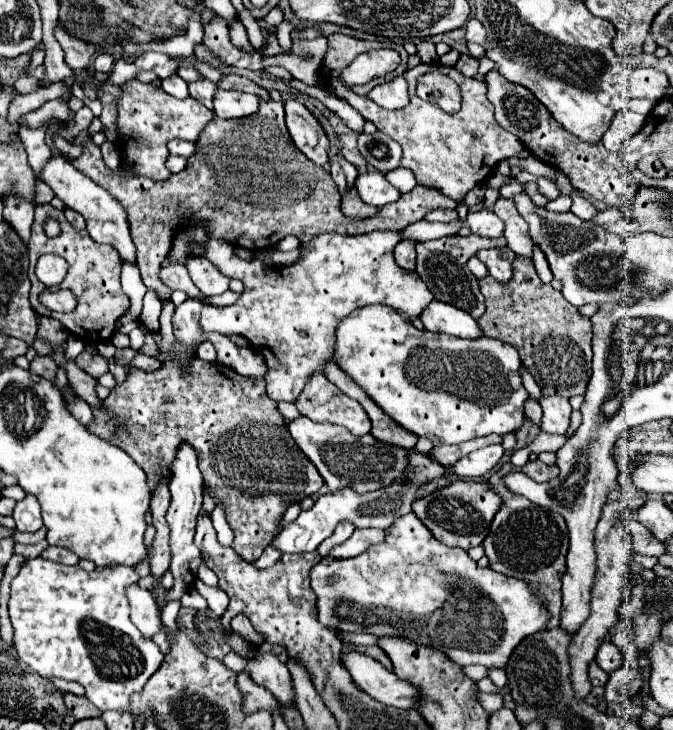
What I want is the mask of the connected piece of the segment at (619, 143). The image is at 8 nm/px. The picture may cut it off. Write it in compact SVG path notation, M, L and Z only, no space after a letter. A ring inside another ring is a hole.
M618 111L618 115L612 119L610 129L602 135L604 147L612 153L620 153L620 149L624 147L624 143L636 135L636 131L640 131L640 127L644 125L646 117L638 115L634 111Z

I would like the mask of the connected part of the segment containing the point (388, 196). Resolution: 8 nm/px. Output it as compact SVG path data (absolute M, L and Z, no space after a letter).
M362 173L356 179L358 195L366 205L382 207L386 203L394 203L400 197L400 191L392 187L382 173Z

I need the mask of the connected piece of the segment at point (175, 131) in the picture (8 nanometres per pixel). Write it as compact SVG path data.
M130 79L120 85L122 95L116 99L118 103L118 147L122 151L124 167L134 175L144 175L156 181L164 181L170 177L164 161L168 159L166 143L170 139L196 139L200 131L206 127L208 119L214 113L202 107L196 99L176 99L168 95L164 89L154 89L150 83L140 83L138 79Z

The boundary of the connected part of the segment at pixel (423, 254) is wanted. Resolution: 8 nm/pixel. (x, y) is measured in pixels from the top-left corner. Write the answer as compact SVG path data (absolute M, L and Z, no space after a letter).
M448 235L448 237L436 239L436 241L416 243L416 253L418 253L416 273L424 279L428 289L434 293L434 299L450 303L450 305L454 305L458 309L464 309L470 315L474 315L476 319L480 319L482 313L484 313L484 297L480 293L478 279L472 275L472 271L468 269L466 263L480 249L490 249L492 245L506 247L506 239L504 237L500 237L500 239L484 239L484 237L478 237L478 235L468 235L468 237Z

